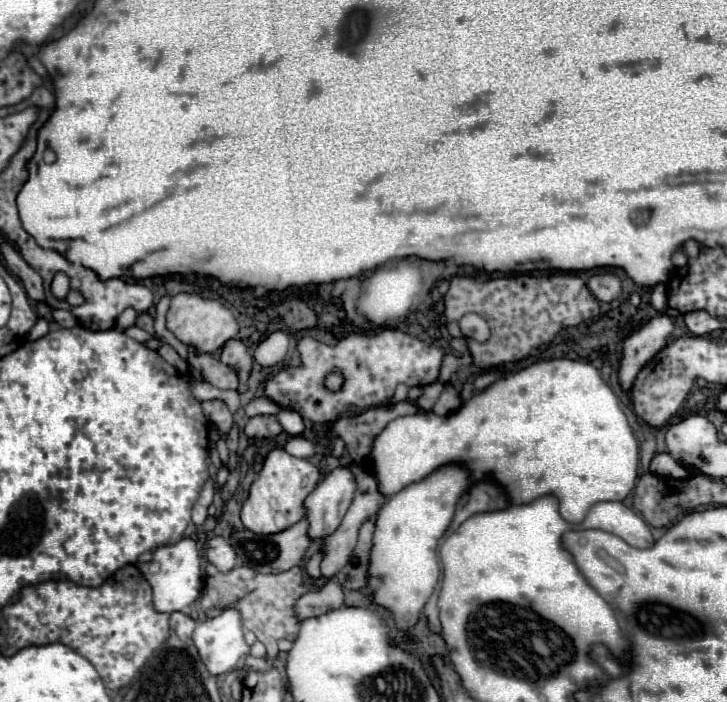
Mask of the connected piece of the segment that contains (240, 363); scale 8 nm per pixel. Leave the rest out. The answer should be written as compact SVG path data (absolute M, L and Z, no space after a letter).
M228 340L220 350L220 360L228 366L238 368L240 382L246 382L252 368L252 354L242 340Z

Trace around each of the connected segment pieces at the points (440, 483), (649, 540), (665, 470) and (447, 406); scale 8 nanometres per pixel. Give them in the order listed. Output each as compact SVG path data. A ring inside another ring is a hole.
M444 464L424 480L414 482L390 496L390 500L378 512L372 540L374 546L370 554L372 568L368 570L370 590L376 588L376 592L372 592L374 600L394 614L400 628L408 628L408 624L416 622L438 582L440 570L436 546L452 522L456 502L468 484L470 472L462 464Z
M622 502L594 504L584 520L584 528L598 528L608 534L620 536L634 548L654 546L654 538L648 524Z
M666 452L654 454L654 458L650 462L650 472L656 476L668 476L668 478L676 478L676 480L688 478L688 470L682 464L676 464L676 460L672 460L672 456Z
M448 388L448 390L444 390L444 392L440 394L440 398L438 398L438 402L434 404L432 412L438 414L438 416L448 416L448 414L452 414L454 410L458 410L460 404L462 404L460 394L458 394L454 388Z

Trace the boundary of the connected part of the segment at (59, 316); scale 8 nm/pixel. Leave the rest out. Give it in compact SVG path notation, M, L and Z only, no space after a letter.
M54 310L54 320L62 328L72 328L78 324L78 318L72 312L62 312L62 310Z

